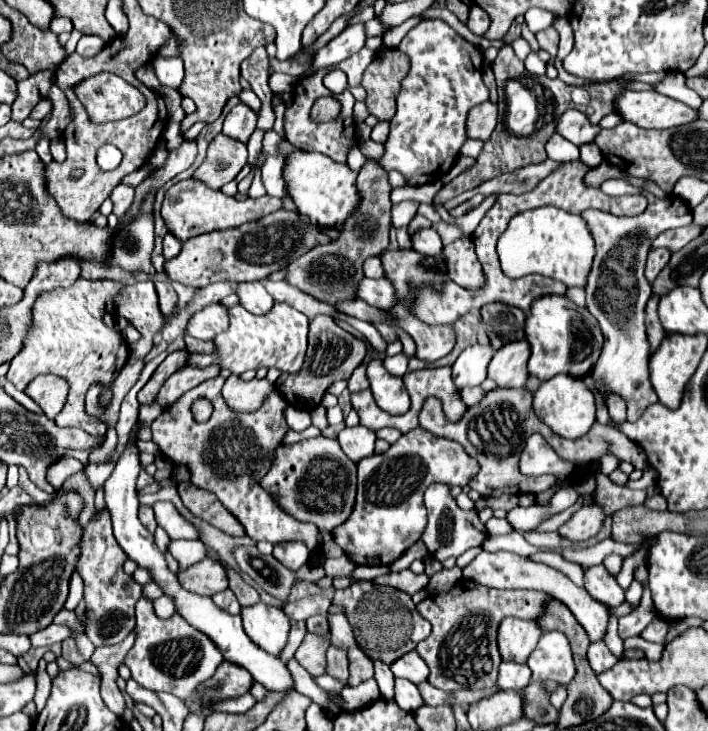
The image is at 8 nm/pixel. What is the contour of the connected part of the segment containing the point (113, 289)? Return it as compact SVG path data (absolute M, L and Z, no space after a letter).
M78 279L68 289L42 293L32 309L34 325L24 339L24 349L10 361L8 379L16 389L24 391L40 373L54 373L70 383L70 395L62 413L56 416L60 427L78 427L90 435L104 435L106 425L84 411L84 395L94 381L110 383L125 365L129 350L122 333L116 331L114 297L124 289L124 283L112 279L86 281Z

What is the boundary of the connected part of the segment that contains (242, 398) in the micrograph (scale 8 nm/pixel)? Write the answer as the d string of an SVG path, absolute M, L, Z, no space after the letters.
M230 375L222 387L222 395L228 399L228 407L232 407L236 413L248 413L256 411L272 389L274 385L268 379L242 381L240 377Z

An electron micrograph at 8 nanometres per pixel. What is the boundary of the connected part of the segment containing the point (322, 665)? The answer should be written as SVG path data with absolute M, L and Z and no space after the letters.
M306 635L306 639L300 643L294 658L313 677L318 677L326 672L326 649L330 645L330 639L318 637L318 635Z

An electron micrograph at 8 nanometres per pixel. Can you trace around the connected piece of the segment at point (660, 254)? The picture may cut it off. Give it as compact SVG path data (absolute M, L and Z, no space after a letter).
M660 247L660 249L652 249L648 255L648 263L646 263L646 277L648 281L654 281L658 277L658 273L662 271L662 267L670 261L670 249Z

